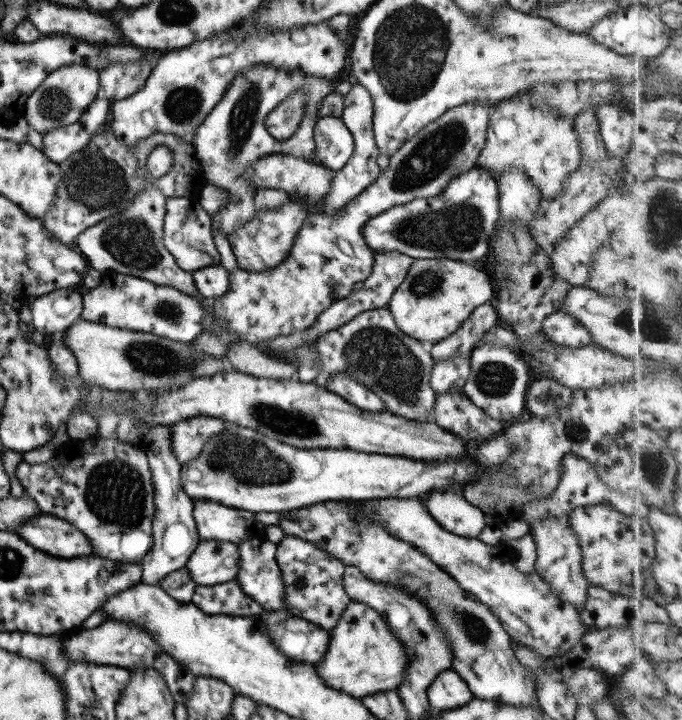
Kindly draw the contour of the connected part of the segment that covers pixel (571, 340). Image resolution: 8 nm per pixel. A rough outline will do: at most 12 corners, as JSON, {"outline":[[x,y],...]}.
{"outline":[[556,311],[543,319],[547,340],[563,348],[593,345],[576,317]]}

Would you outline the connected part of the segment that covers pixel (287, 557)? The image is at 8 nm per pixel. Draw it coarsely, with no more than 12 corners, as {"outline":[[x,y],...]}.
{"outline":[[290,535],[276,561],[291,615],[330,632],[351,601],[343,562]]}

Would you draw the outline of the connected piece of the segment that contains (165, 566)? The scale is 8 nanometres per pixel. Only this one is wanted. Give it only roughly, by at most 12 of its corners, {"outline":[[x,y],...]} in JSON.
{"outline":[[170,425],[142,438],[154,485],[154,544],[139,563],[158,585],[200,542]]}

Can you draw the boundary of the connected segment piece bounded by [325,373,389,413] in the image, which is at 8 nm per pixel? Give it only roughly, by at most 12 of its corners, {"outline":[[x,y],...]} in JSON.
{"outline":[[345,373],[325,386],[349,404],[367,412],[388,413],[374,391]]}

